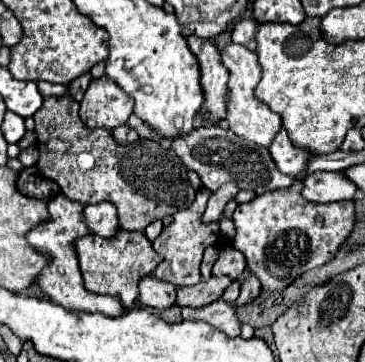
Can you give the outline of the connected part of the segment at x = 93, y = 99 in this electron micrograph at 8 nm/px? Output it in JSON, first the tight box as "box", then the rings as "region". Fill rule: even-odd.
{"box":[81,76,133,130],"region":[[[101,76],[91,80],[87,94],[81,100],[81,120],[89,128],[107,128],[113,130],[127,122],[133,112],[131,98],[115,84],[111,78]]]}

